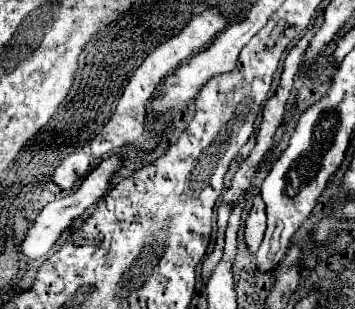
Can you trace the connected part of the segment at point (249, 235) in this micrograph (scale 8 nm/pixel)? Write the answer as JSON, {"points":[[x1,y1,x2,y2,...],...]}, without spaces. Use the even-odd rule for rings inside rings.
{"points":[[257,194,253,198,251,212,245,220,245,242,247,242,247,248,251,254,257,252,257,248,263,240,263,234,265,234,265,204,263,204,261,196]]}

